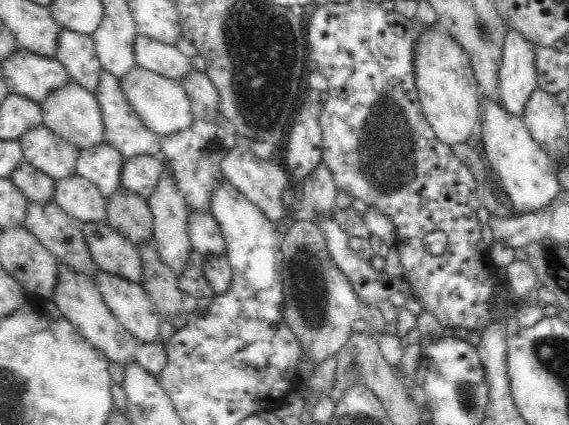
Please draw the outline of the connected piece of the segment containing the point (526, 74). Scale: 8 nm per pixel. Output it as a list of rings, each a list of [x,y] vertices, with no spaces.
[[[507,26],[499,69],[499,92],[503,107],[520,117],[524,104],[537,88],[536,47],[520,31]]]

